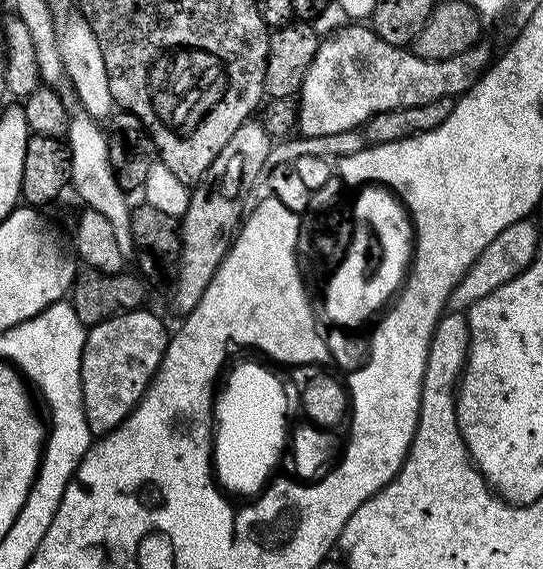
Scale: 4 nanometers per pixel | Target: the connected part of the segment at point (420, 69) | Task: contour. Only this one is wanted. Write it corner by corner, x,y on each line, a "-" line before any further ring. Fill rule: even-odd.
346,23
336,33
324,38
317,46
317,54
301,84
299,94
299,129
306,137
324,137
326,134
343,132
364,126
379,111
391,111
395,107
415,107
431,103
431,99
456,98
467,92
481,78
491,56
482,47
474,47
451,59
428,61
405,47
389,45
365,23
-
325,113
325,129
321,117

